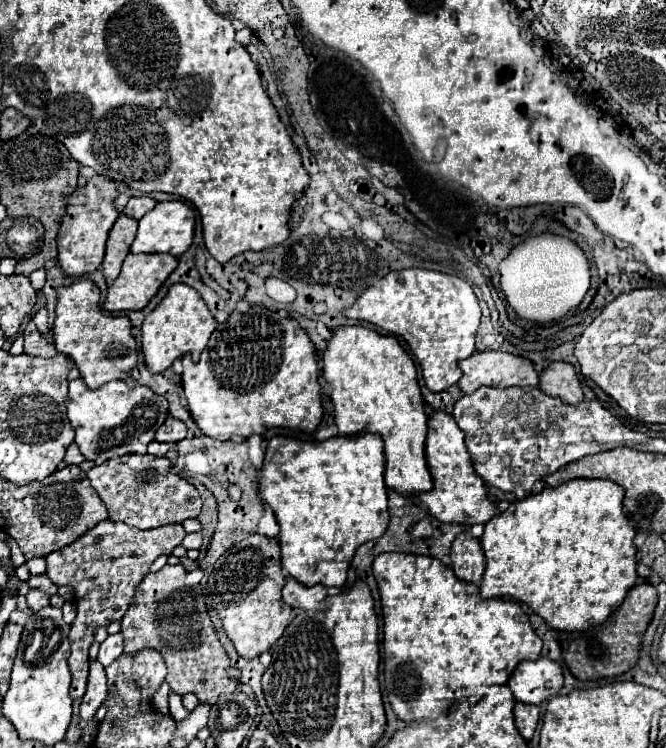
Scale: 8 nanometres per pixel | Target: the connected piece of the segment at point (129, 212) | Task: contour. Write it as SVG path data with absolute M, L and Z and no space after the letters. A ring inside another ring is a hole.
M145 195L145 197L131 197L129 203L127 203L125 209L123 209L123 215L133 217L133 219L141 219L141 217L143 217L147 211L151 211L155 205L157 205L157 201L155 201L153 197L149 197L149 195Z

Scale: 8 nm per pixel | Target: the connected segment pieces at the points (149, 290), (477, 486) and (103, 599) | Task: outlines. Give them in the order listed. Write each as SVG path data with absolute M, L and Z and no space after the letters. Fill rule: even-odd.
M127 255L121 275L117 277L117 281L113 281L113 285L109 287L107 299L105 299L105 309L111 313L117 311L141 311L151 297L159 291L159 287L165 283L165 279L175 271L177 267L177 259L173 255Z
M435 411L429 417L429 435L427 435L427 463L433 477L433 491L421 493L417 497L433 517L443 523L459 525L485 525L489 519L499 515L497 503L489 501L485 481L475 473L471 455L465 445L465 433L457 427L455 419L443 411Z
M105 519L87 535L83 535L79 541L67 545L67 549L59 549L45 557L47 577L55 581L55 585L69 585L75 589L75 595L83 595L77 599L77 619L73 621L69 633L71 641L69 669L73 675L71 683L73 699L81 699L87 687L89 647L95 641L95 629L107 627L109 623L123 619L127 609L133 605L133 597L143 577L149 573L151 563L159 555L171 555L171 551L177 545L181 545L185 535L187 533L183 525L165 525L163 529L141 531Z

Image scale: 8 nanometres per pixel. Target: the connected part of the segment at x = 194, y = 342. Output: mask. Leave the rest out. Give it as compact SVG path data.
M183 283L173 285L167 297L159 303L159 307L145 317L141 327L141 349L145 355L147 369L151 373L163 373L173 365L175 359L187 353L195 361L199 361L199 355L207 347L215 327L217 327L217 321L213 319L211 311L207 309L205 301L199 297L199 293Z

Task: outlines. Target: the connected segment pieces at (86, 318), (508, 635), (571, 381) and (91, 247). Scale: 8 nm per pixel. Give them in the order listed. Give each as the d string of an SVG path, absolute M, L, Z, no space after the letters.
M79 279L67 287L57 287L57 311L53 323L53 341L59 353L71 357L81 377L91 389L113 379L125 377L137 363L137 347L131 335L131 321L125 315L101 311L101 291L91 279Z
M381 553L373 561L373 575L379 585L383 607L385 689L393 711L405 723L447 717L449 707L457 699L477 703L481 699L481 685L507 685L521 661L535 661L541 655L543 641L533 631L519 603L479 597L477 585L459 581L449 567L433 557Z
M555 361L539 375L539 389L547 395L561 397L563 403L581 403L583 391L571 363Z
M95 175L85 183L85 187L77 187L69 197L65 197L67 213L61 221L61 229L57 235L57 249L59 249L59 263L69 277L83 277L93 273L103 263L105 243L109 237L111 227L115 225L117 217L121 215L115 207L119 191L113 181L103 175Z

